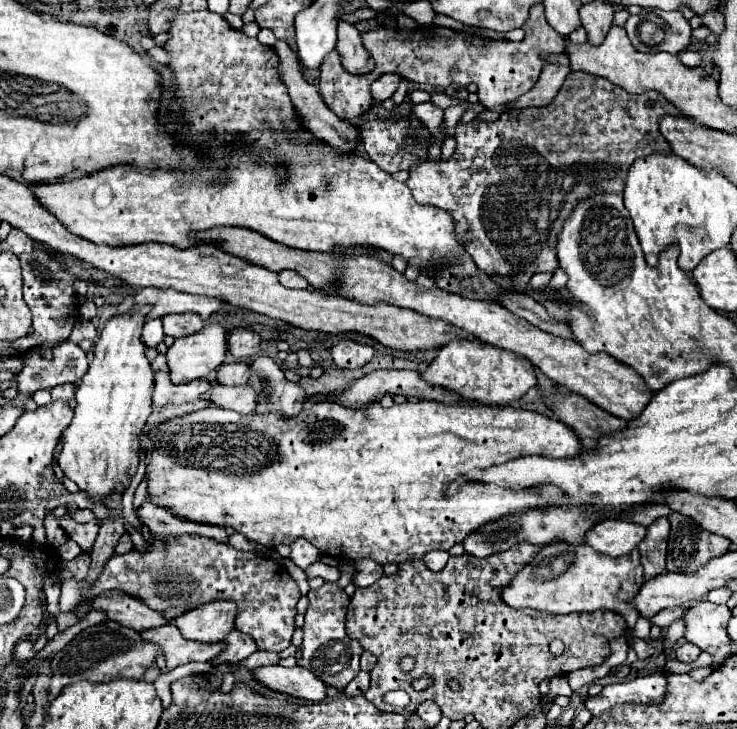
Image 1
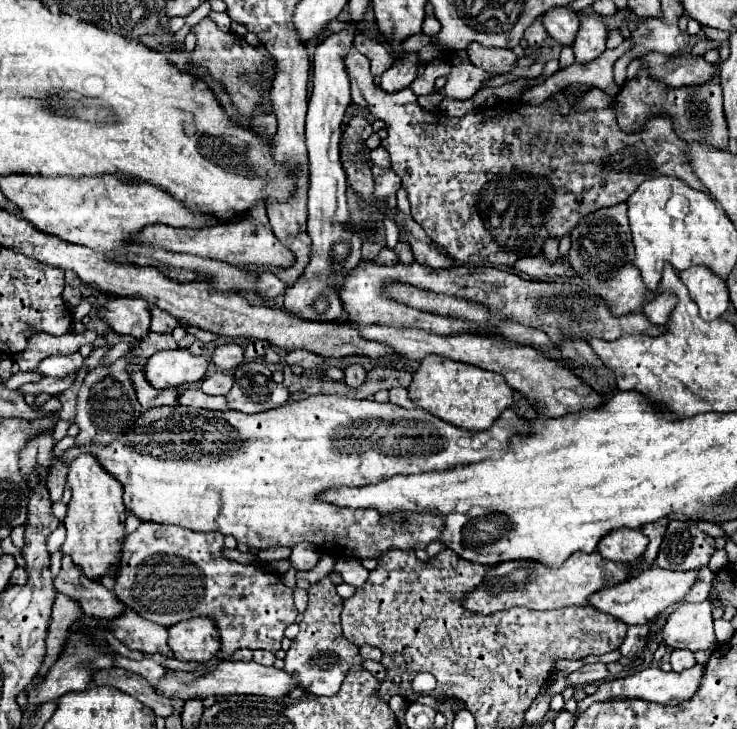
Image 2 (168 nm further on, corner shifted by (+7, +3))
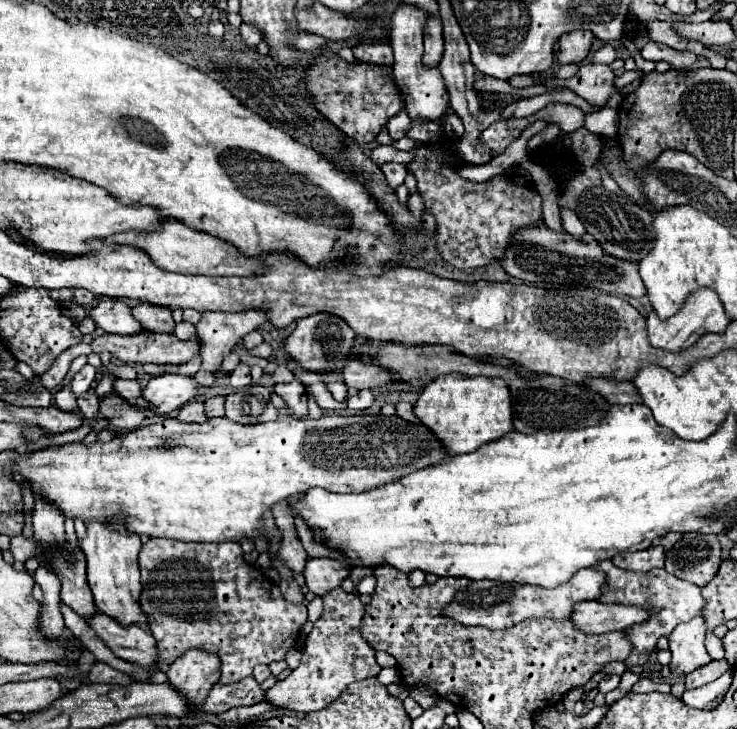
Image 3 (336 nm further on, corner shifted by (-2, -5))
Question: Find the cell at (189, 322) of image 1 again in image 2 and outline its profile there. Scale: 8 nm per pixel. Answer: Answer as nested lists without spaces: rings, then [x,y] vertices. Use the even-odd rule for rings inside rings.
[[[150,306],[152,312],[152,322],[150,322],[150,332],[158,332],[158,334],[170,334],[174,330],[174,326],[178,324],[178,320],[174,316],[170,316],[168,312],[156,308],[156,306]]]

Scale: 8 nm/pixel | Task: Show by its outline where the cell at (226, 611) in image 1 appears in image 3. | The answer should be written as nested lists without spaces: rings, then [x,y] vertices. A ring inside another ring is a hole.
[[[191,648],[185,654],[181,654],[167,670],[167,680],[179,688],[179,692],[185,694],[185,698],[193,704],[199,706],[203,696],[207,696],[209,686],[213,686],[221,676],[221,658],[217,654],[211,654],[201,648]]]

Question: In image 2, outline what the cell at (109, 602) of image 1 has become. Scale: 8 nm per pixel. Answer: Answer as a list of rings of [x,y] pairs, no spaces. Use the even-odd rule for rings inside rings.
[[[68,556],[62,558],[62,570],[54,578],[54,588],[60,594],[72,596],[72,600],[76,600],[80,604],[80,608],[86,616],[112,620],[112,618],[120,616],[126,608],[110,590],[106,590],[104,586],[82,576],[80,570],[72,564],[72,560]]]

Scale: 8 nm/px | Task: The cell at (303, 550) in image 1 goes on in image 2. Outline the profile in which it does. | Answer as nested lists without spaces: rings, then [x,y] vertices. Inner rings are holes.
[[[300,542],[292,548],[290,562],[296,570],[312,570],[318,560],[320,560],[320,550],[314,544]]]

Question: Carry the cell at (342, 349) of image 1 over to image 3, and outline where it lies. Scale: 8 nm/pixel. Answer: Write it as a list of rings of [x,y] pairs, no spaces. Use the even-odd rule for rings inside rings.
[[[359,390],[355,396],[347,398],[347,406],[355,408],[355,410],[365,410],[373,404],[373,400],[375,400],[375,396],[371,390]]]

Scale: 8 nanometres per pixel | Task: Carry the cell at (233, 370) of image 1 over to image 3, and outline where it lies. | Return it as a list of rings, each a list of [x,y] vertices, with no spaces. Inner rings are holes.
[[[213,396],[205,402],[205,412],[209,418],[225,416],[225,396]]]

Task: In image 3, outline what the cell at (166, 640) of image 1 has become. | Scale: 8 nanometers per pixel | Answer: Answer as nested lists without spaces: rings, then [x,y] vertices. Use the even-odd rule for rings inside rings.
[[[105,614],[89,618],[89,624],[95,628],[97,636],[105,640],[105,644],[113,650],[115,656],[141,666],[155,666],[159,662],[157,640],[141,626],[131,624],[125,628]]]

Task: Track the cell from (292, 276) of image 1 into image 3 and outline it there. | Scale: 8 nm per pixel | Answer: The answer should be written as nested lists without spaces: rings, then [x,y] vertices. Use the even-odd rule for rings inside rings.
[[[249,308],[239,312],[203,312],[197,324],[197,336],[201,340],[201,368],[217,372],[225,354],[251,330],[257,330],[269,320],[265,310]]]

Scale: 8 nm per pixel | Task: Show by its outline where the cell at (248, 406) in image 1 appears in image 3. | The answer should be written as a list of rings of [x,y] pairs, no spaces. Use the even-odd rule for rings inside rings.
[[[191,400],[189,404],[181,406],[177,410],[177,418],[183,420],[183,422],[205,422],[207,414],[205,414],[205,408],[203,408],[203,402]]]

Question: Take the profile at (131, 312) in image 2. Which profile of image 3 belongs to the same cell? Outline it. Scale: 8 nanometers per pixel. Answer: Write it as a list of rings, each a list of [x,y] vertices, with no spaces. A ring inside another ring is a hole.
[[[105,298],[95,308],[89,308],[87,316],[91,316],[95,324],[109,334],[135,336],[143,330],[143,326],[133,318],[131,308],[121,300]]]

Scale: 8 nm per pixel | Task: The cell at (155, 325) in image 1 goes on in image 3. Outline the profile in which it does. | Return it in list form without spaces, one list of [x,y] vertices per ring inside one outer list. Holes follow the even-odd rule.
[[[105,370],[105,372],[103,372],[103,376],[101,376],[101,380],[99,380],[99,384],[95,386],[95,392],[97,392],[99,396],[109,394],[109,392],[113,390],[113,382],[115,382],[115,380],[117,380],[117,376]]]

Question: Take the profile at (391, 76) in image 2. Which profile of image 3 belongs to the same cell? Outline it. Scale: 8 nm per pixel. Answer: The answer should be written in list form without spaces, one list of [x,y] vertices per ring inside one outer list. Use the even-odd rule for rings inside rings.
[[[429,16],[425,24],[425,54],[423,54],[423,66],[425,68],[437,68],[437,64],[443,58],[443,34],[441,34],[441,20]]]

